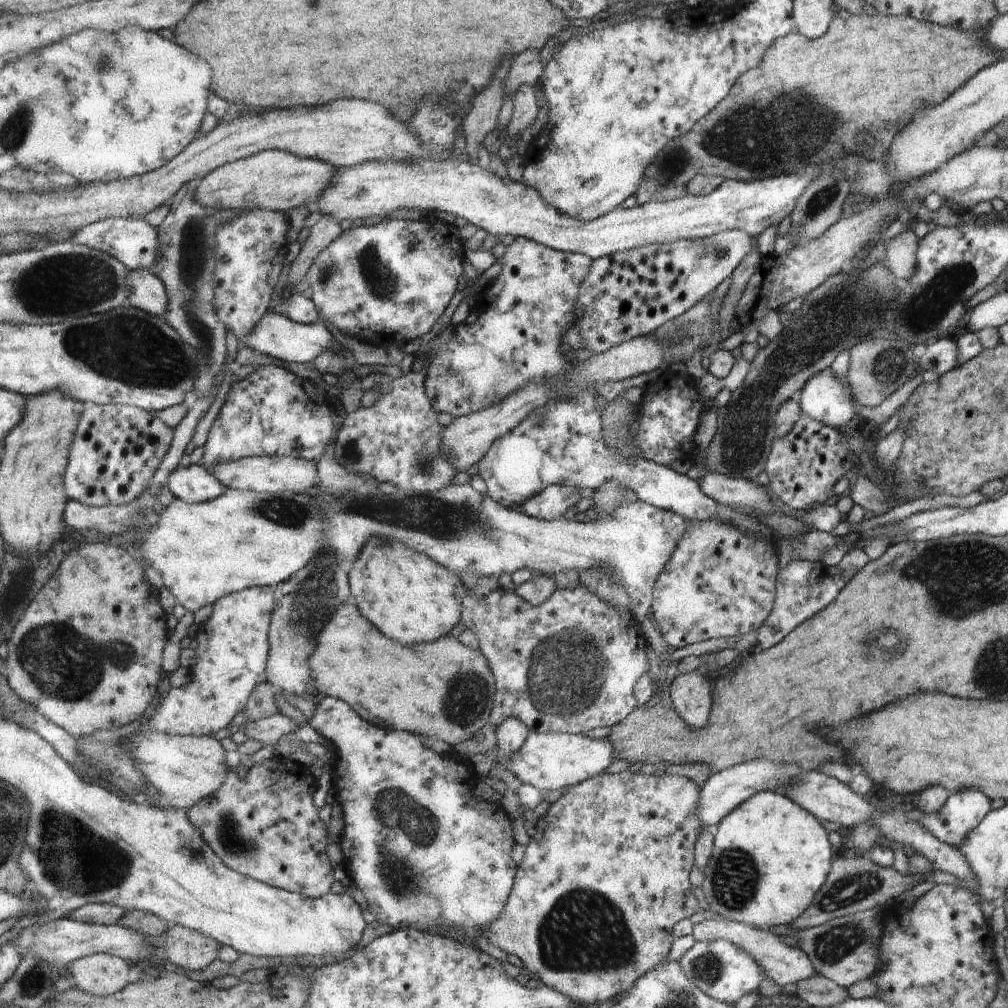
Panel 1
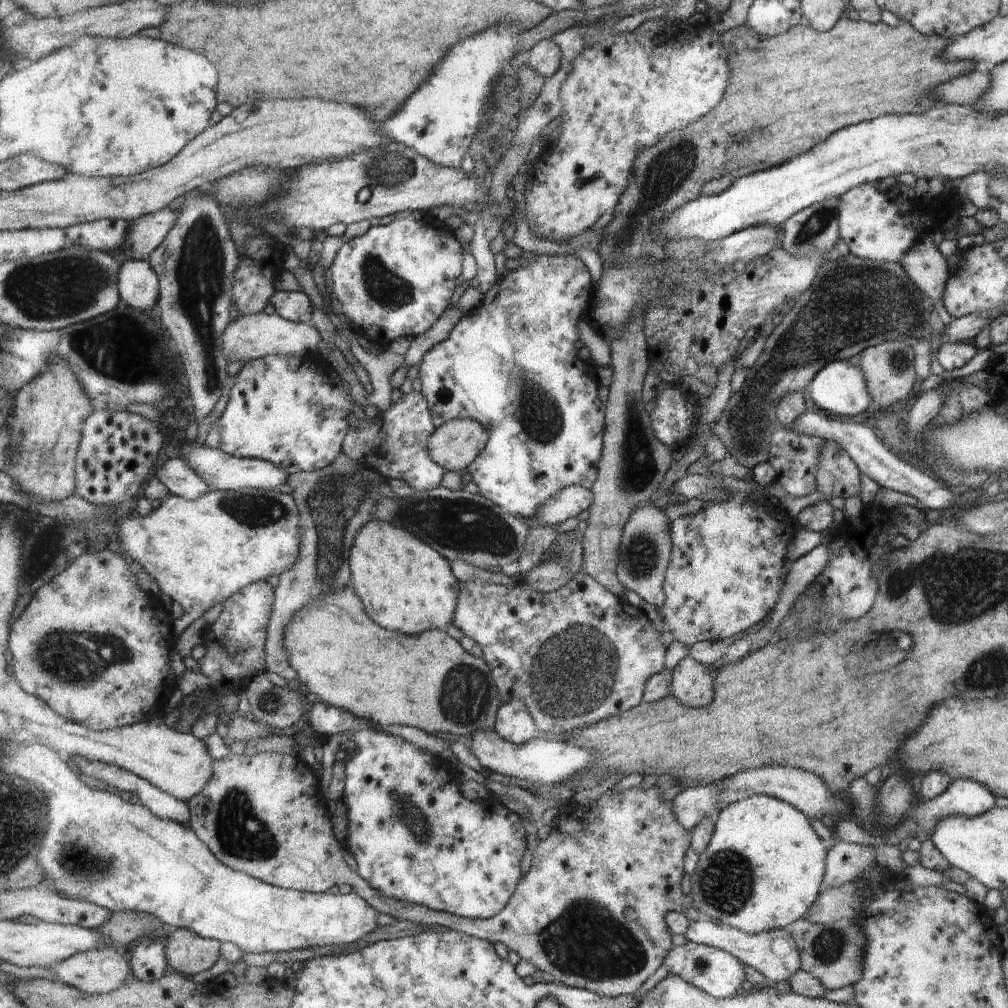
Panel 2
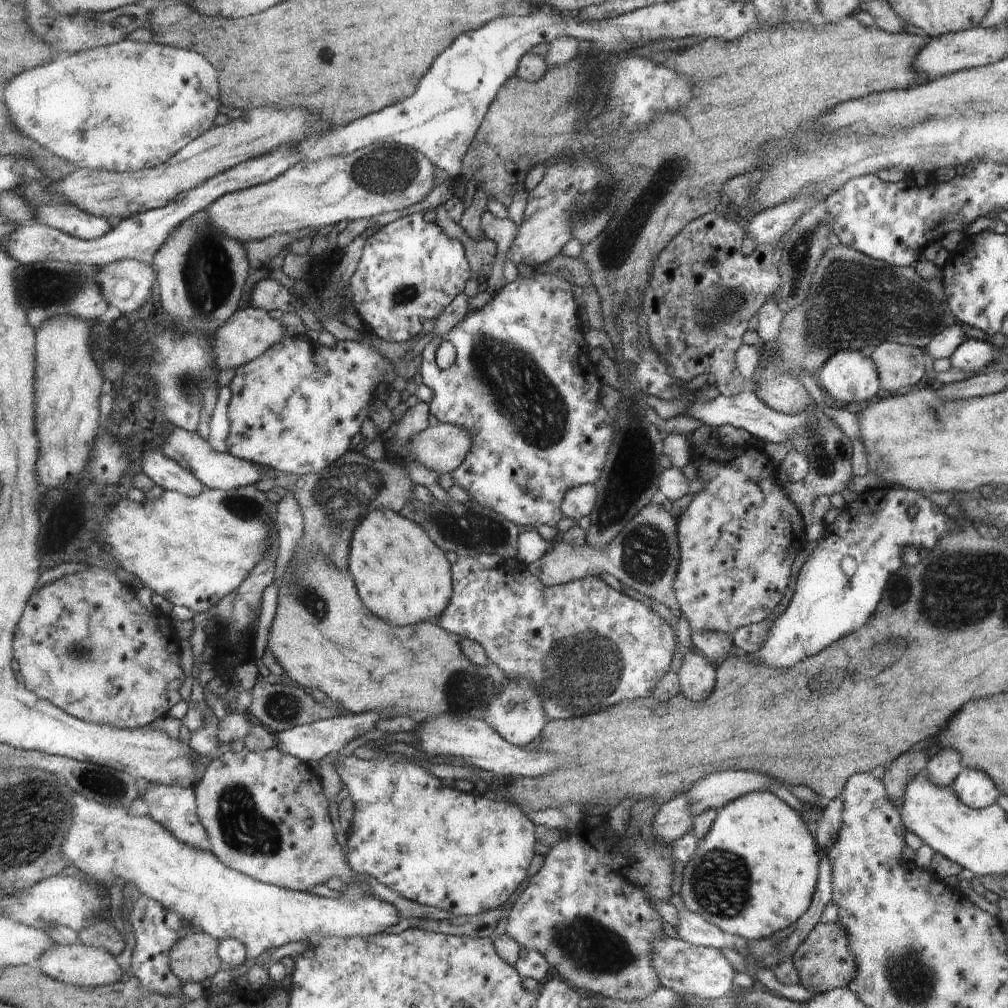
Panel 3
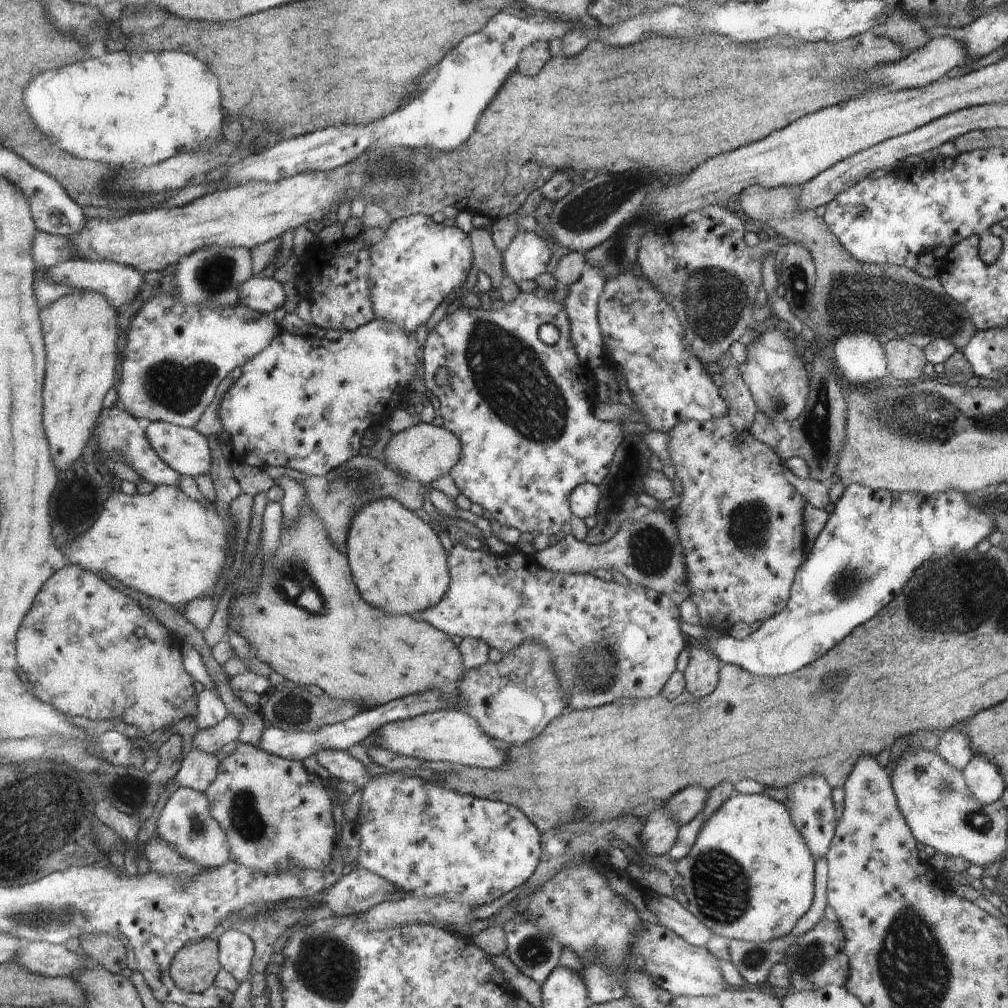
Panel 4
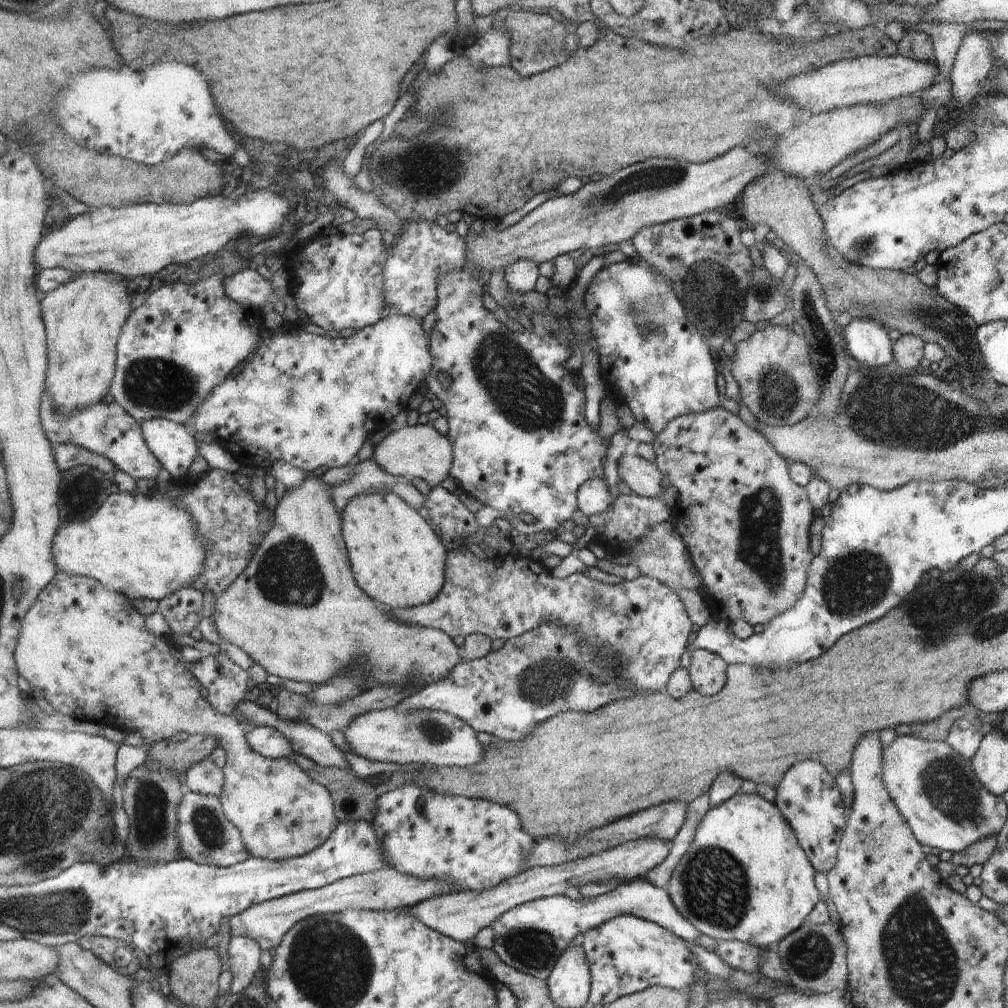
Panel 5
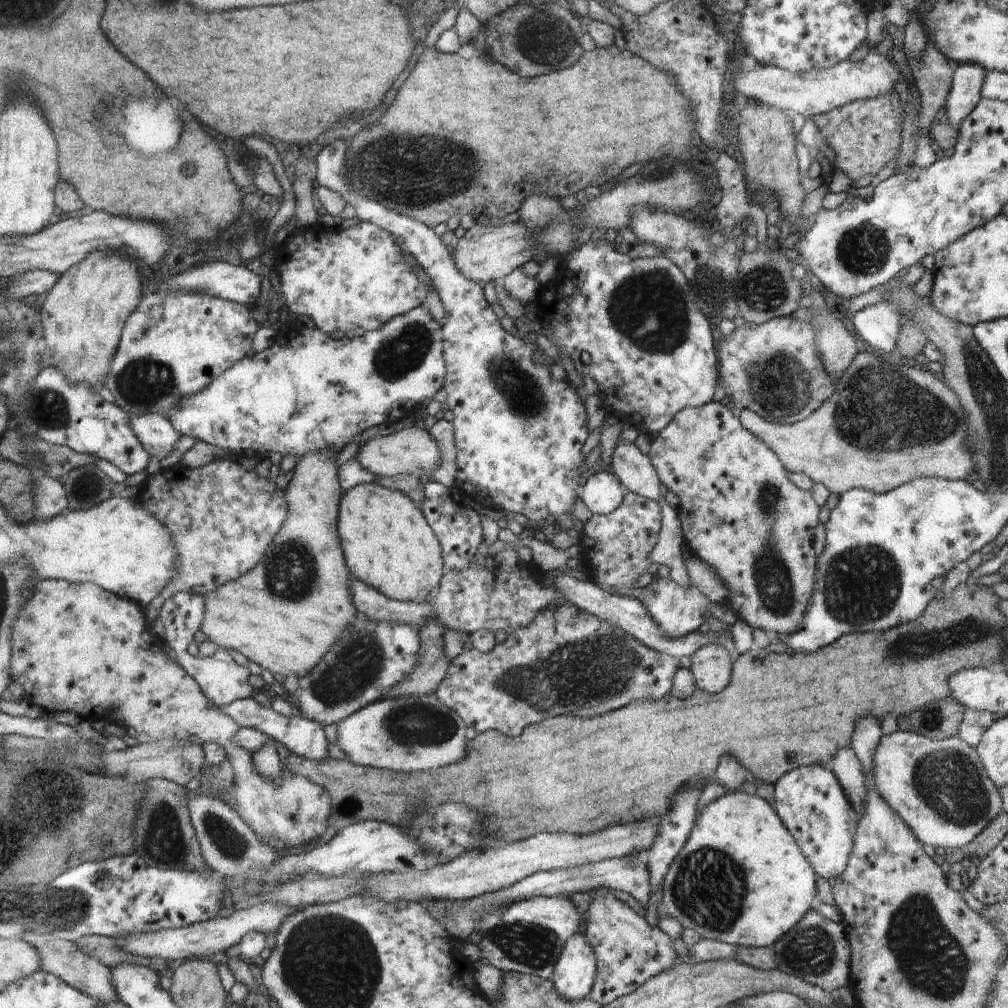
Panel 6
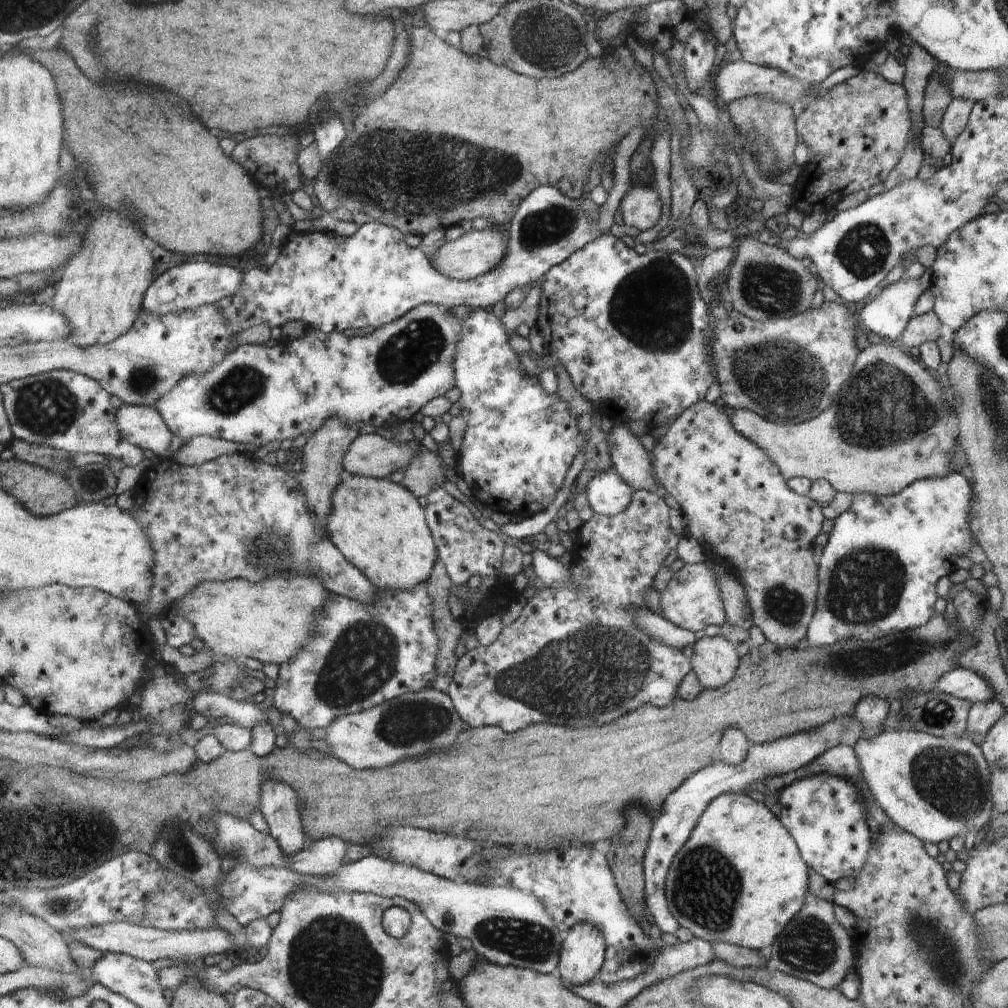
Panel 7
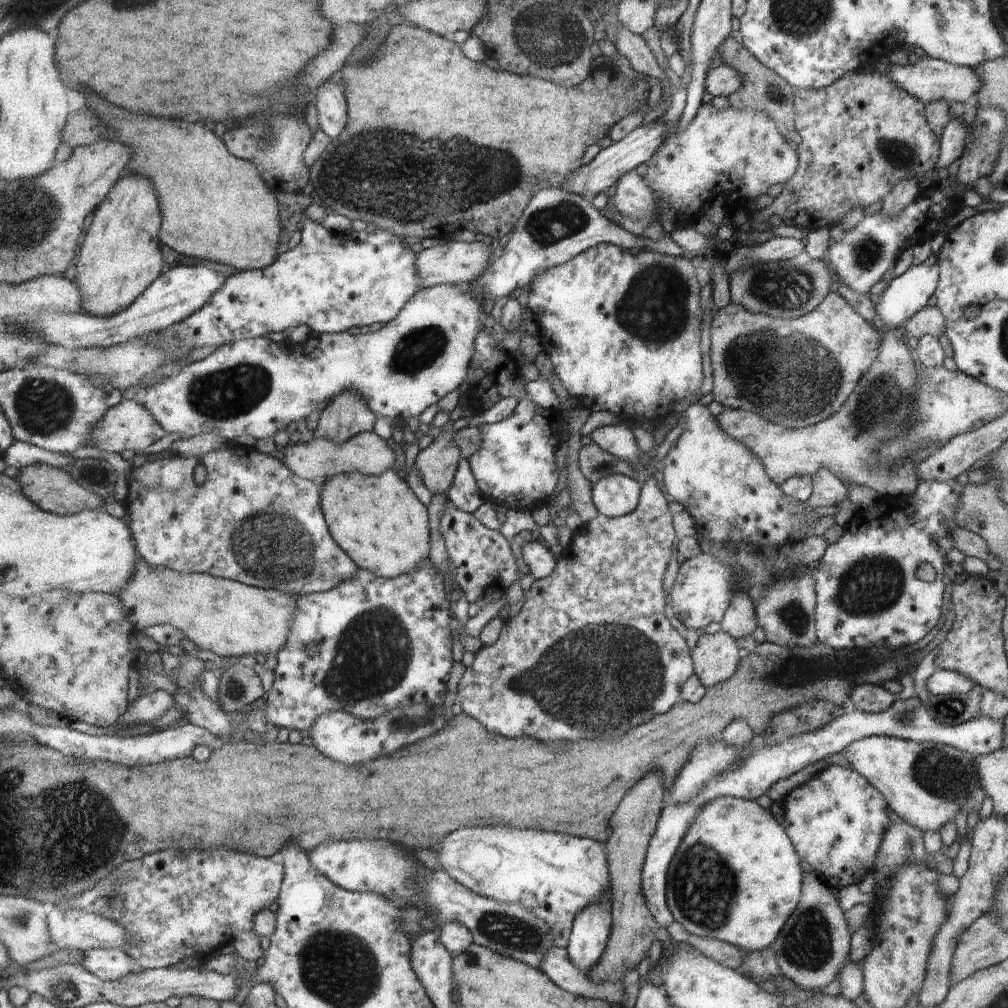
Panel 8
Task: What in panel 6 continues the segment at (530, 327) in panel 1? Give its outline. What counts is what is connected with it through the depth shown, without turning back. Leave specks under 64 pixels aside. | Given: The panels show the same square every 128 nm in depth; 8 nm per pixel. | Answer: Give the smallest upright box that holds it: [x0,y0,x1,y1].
[316,139,588,522]

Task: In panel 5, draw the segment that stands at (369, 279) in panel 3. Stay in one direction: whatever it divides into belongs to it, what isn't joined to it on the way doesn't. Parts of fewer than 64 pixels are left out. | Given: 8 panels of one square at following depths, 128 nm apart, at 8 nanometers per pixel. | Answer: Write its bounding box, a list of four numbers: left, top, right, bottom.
[383,220,467,318]

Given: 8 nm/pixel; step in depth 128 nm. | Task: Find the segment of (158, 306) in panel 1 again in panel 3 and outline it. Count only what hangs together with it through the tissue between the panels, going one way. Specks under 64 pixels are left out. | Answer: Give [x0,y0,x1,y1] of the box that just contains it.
[97,258,159,314]

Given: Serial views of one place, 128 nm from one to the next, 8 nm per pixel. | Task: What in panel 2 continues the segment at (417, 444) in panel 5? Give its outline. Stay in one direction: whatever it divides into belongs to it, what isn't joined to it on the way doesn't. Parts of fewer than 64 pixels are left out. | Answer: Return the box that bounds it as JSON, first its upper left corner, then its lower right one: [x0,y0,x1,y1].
[428,419,489,473]

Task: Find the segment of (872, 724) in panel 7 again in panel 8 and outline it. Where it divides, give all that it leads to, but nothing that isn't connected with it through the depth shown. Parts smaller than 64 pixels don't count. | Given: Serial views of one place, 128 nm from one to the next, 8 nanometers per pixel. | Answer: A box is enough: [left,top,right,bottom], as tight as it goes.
[850,683,896,713]

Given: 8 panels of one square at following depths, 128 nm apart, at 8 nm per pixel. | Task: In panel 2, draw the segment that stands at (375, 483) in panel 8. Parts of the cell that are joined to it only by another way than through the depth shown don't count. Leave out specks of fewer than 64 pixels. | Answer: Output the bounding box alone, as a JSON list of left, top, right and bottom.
[349,520,458,634]

